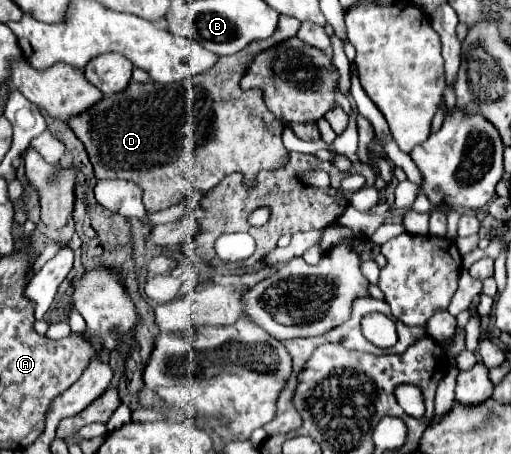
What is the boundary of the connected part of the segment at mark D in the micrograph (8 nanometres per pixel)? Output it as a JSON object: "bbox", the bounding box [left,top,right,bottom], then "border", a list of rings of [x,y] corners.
{"bbox":[69,16,301,212],"border":[[[279,16],[279,24],[269,38],[253,40],[241,52],[221,56],[211,70],[191,76],[191,82],[129,82],[123,92],[103,96],[89,110],[77,114],[75,118],[69,118],[71,130],[83,142],[89,154],[95,178],[121,178],[135,182],[143,188],[143,204],[147,212],[159,212],[171,208],[173,204],[179,204],[193,188],[199,188],[199,192],[211,190],[227,174],[241,172],[247,182],[253,184],[259,170],[275,170],[277,166],[283,166],[287,158],[287,150],[281,142],[283,122],[277,122],[277,118],[273,118],[273,114],[267,110],[261,90],[241,90],[239,80],[245,72],[245,66],[253,60],[255,54],[267,50],[269,46],[275,46],[277,42],[283,42],[285,38],[295,36],[299,24],[301,22],[297,18]]]}

